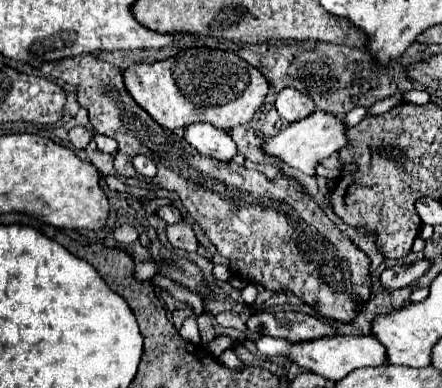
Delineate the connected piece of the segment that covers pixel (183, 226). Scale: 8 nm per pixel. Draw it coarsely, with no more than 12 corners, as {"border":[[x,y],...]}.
{"border":[[185,218],[167,226],[175,248],[197,252],[195,232]]}

